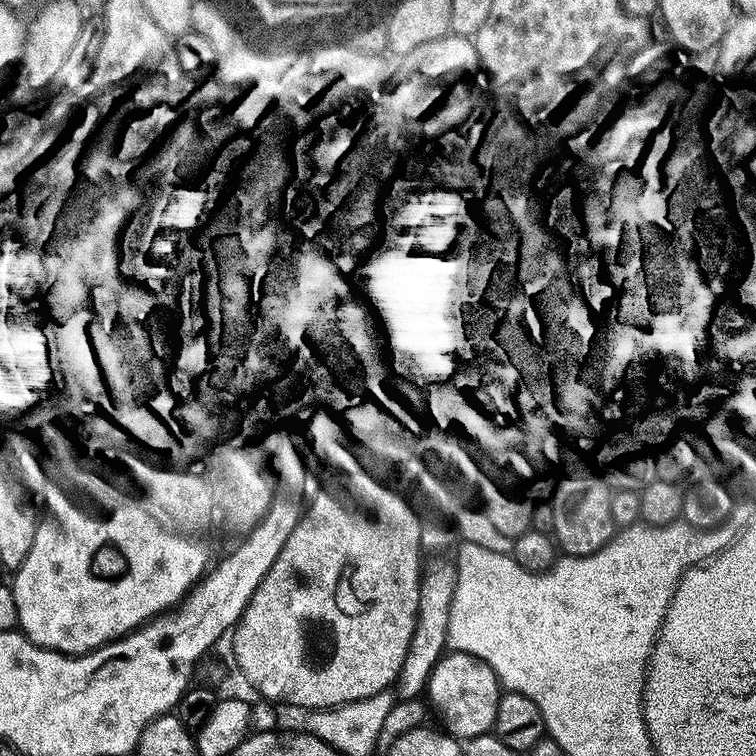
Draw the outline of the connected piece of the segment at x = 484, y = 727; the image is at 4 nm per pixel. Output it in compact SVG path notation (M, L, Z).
M448 652L441 656L426 689L426 696L432 699L431 707L436 707L444 719L443 727L464 742L493 731L501 695L500 680L489 664L465 652Z

